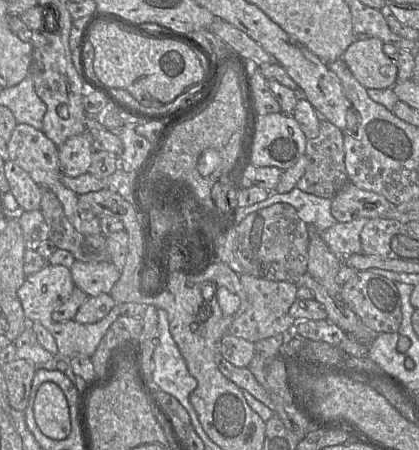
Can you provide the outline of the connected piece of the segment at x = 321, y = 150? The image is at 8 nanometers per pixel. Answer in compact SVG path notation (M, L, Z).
M320 117L319 134L306 141L305 155L309 158L310 164L296 187L303 192L332 199L349 181L344 162L343 132L328 120Z

